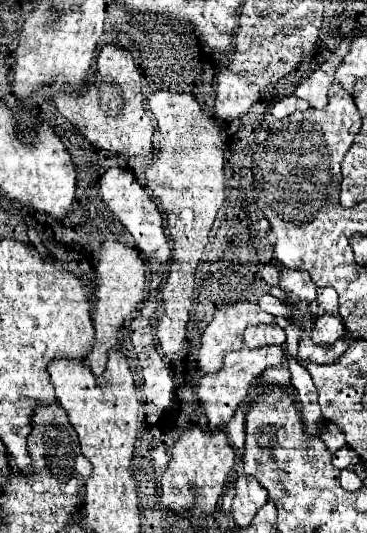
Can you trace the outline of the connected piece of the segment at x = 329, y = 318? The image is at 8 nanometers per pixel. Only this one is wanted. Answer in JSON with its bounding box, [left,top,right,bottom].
[312,313,344,345]

